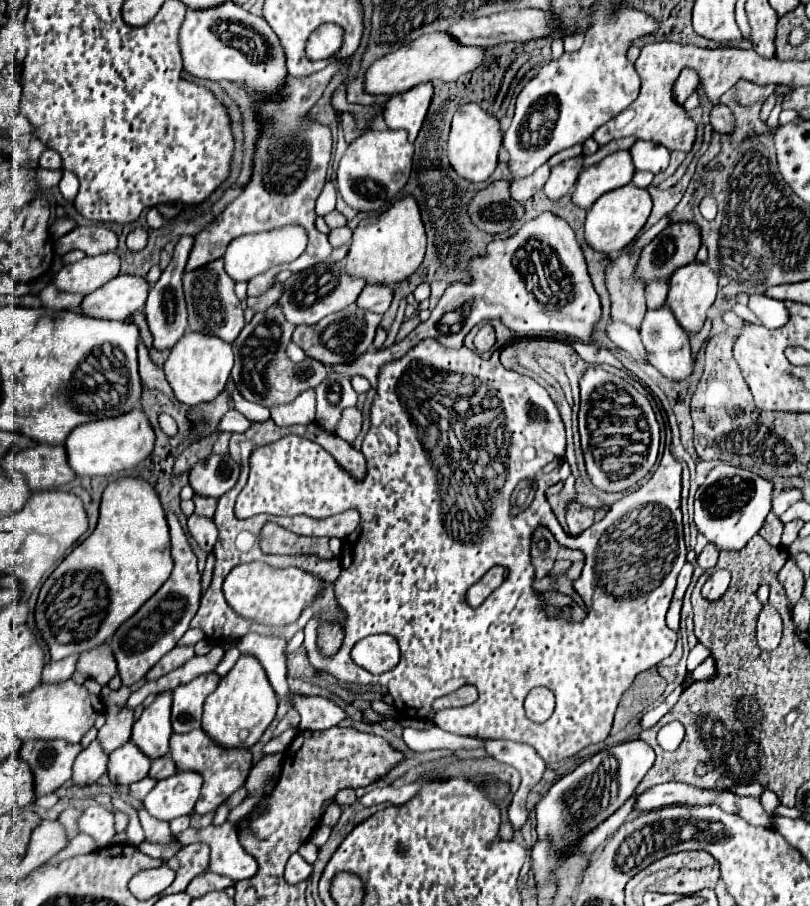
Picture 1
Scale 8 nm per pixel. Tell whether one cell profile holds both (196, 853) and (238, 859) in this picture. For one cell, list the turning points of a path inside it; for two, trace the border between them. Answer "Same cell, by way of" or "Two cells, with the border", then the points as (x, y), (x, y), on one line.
Two cells, with the border (184, 845), (192, 844), (198, 841), (208, 844), (210, 848), (210, 862), (208, 869)

